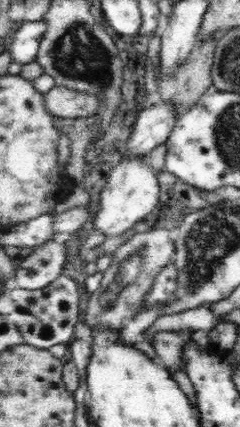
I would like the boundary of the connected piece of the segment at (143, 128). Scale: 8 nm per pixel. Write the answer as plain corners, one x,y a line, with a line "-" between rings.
162,101
139,113
133,133
127,143
126,155
147,155
158,145
166,143
175,127
177,112
173,103

